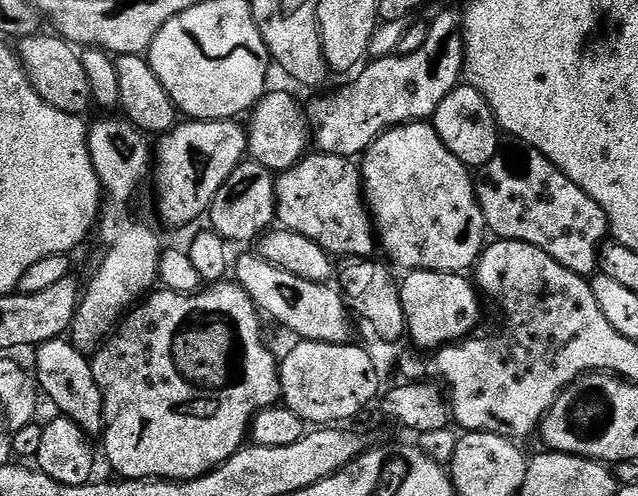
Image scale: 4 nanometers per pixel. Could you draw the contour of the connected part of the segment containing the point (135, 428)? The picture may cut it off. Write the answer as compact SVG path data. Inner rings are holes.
M216 282L191 294L167 290L159 291L153 291L147 299L137 303L123 317L119 327L91 357L94 378L100 389L104 391L105 429L102 433L104 452L108 455L109 466L116 471L113 473L125 480L193 480L206 475L207 472L217 468L218 465L226 462L233 454L245 447L246 437L249 435L254 417L263 408L273 407L281 399L278 356L275 356L268 349L268 344L264 341L264 332L260 329L261 313L252 303L244 288L235 282Z

